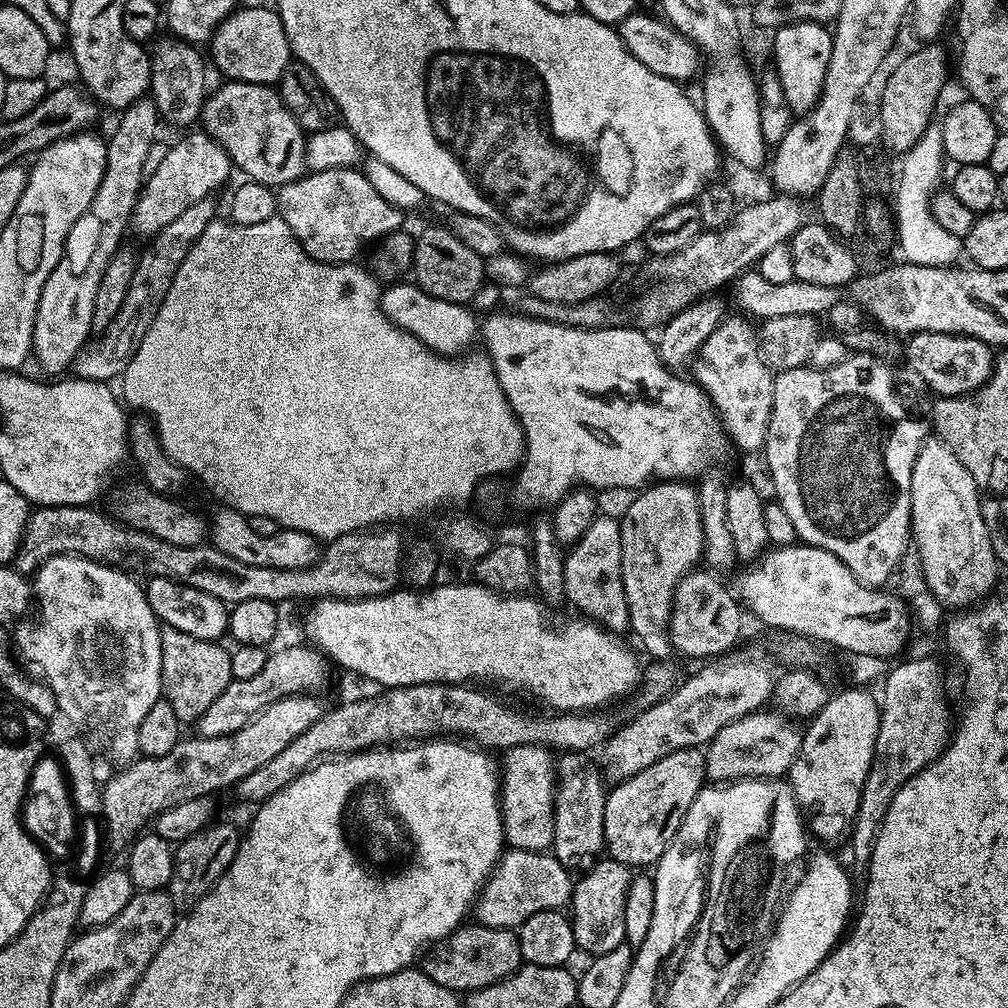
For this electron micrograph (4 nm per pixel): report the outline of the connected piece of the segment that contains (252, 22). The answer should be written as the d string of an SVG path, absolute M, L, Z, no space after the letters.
M237 7L215 25L210 36L212 60L228 80L275 85L290 63L290 45L280 13L268 8Z

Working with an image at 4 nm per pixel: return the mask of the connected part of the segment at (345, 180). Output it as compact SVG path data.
M355 167L331 168L297 175L276 192L278 215L315 260L324 264L342 264L357 259L363 244L371 245L382 236L401 231L405 213L395 208Z

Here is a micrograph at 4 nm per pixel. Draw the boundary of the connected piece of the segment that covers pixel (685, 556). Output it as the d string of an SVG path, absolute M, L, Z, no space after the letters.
M667 481L652 486L656 488L645 489L642 497L634 498L627 505L628 512L619 519L622 542L620 572L623 574L623 592L627 598L629 627L656 660L664 660L672 652L668 620L676 587L681 577L703 557L699 501L697 493L686 485L684 482Z

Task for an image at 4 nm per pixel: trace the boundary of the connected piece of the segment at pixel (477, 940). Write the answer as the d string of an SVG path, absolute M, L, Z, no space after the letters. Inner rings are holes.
M479 922L468 923L461 923L448 936L429 943L418 960L421 972L425 972L438 986L457 994L470 993L476 988L505 980L522 964L520 938L513 929L491 928Z

